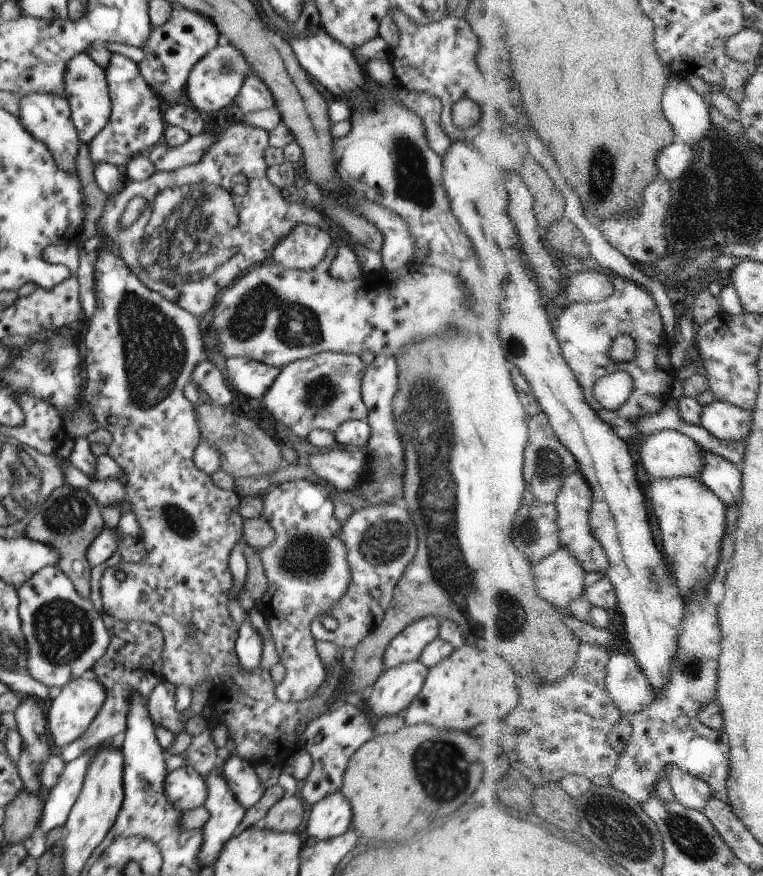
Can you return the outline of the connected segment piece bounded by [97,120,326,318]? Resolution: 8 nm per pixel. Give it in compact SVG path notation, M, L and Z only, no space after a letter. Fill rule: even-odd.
M206 120L205 123L204 132L210 128L216 142L208 148L200 162L172 172L155 171L145 181L125 179L122 189L108 197L97 230L144 284L197 318L202 318L223 290L246 270L268 261L274 246L296 226L306 224L326 228L320 224L324 216L318 214L318 208L314 210L314 206L304 202L284 200L280 189L268 180L265 150L269 146L269 133L242 122L223 126L214 121ZM242 176L246 180L246 192L237 195L232 190Z

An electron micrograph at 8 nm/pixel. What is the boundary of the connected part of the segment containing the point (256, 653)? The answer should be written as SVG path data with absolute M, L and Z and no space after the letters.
M246 620L239 626L238 640L236 640L235 650L239 656L240 664L252 672L256 666L260 665L260 657L262 654L263 639L252 626L252 622Z

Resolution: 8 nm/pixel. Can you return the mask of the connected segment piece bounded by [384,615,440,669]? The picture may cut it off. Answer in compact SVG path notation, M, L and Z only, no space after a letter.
M424 616L412 621L392 638L384 651L384 666L392 668L418 661L422 651L439 636L438 617Z

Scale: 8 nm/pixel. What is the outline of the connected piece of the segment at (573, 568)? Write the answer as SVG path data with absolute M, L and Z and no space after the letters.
M566 546L538 563L534 576L540 596L558 609L572 606L574 600L586 594L589 587L589 572L584 563Z

